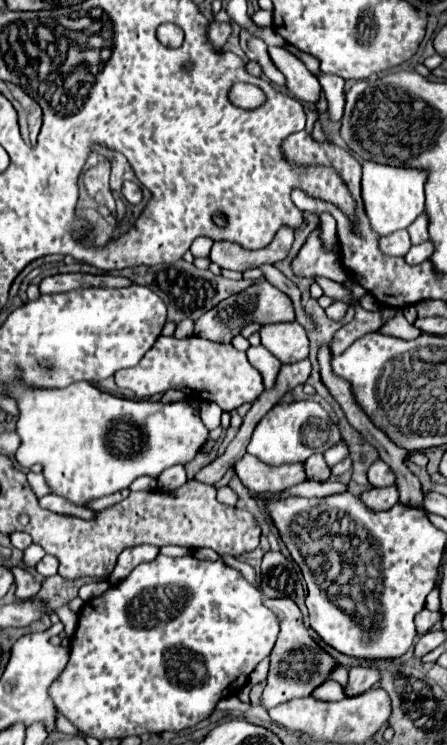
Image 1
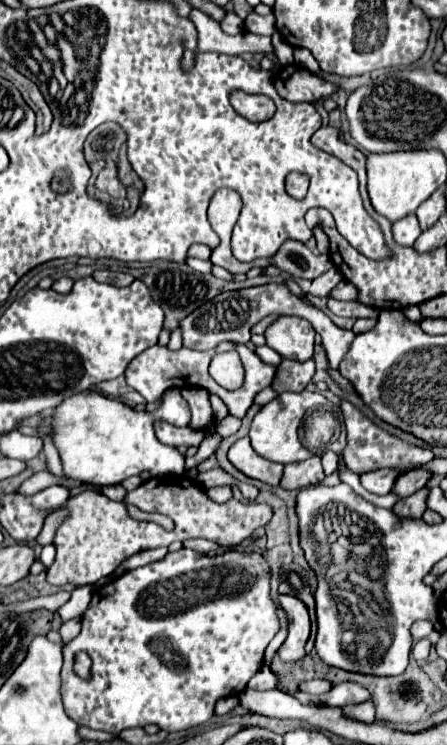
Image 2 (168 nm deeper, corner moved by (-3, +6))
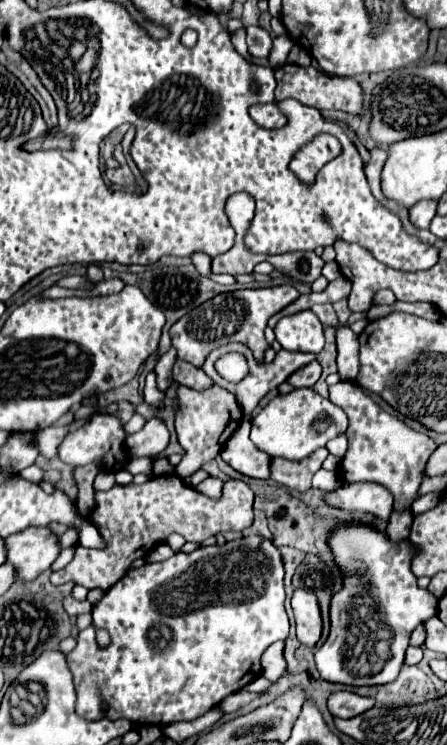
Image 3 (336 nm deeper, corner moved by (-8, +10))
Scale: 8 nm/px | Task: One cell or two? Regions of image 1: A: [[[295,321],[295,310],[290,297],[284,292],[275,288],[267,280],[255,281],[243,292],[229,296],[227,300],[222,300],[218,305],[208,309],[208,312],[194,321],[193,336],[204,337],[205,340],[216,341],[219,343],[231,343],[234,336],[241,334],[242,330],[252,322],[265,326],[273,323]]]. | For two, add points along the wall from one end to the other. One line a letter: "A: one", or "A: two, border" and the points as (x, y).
A: one

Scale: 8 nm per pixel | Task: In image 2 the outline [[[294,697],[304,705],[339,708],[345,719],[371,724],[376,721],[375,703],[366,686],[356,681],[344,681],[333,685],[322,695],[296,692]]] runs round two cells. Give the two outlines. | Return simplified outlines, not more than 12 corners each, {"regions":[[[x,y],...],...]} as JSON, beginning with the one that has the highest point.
{"regions":[[[356,681],[333,685],[326,694],[298,691],[304,705],[328,708],[371,699],[367,687]],[[372,699],[340,706],[345,719],[371,724],[376,721]]]}

